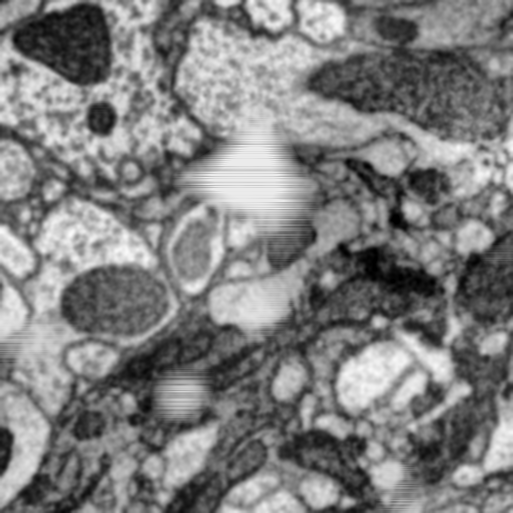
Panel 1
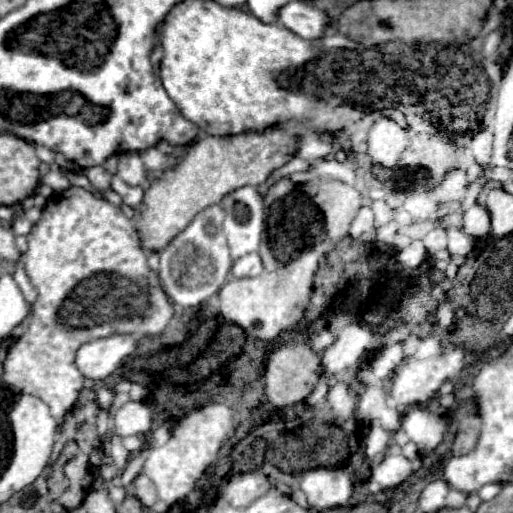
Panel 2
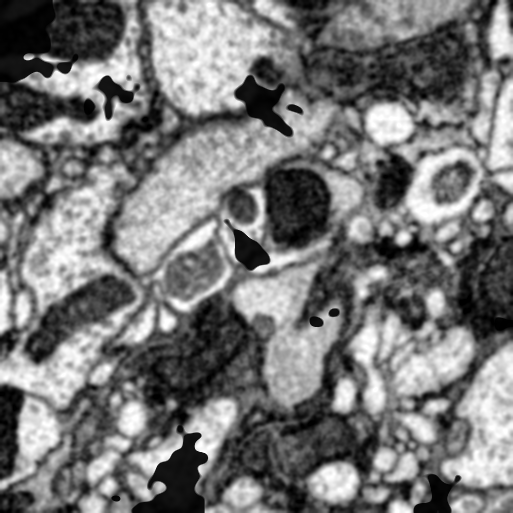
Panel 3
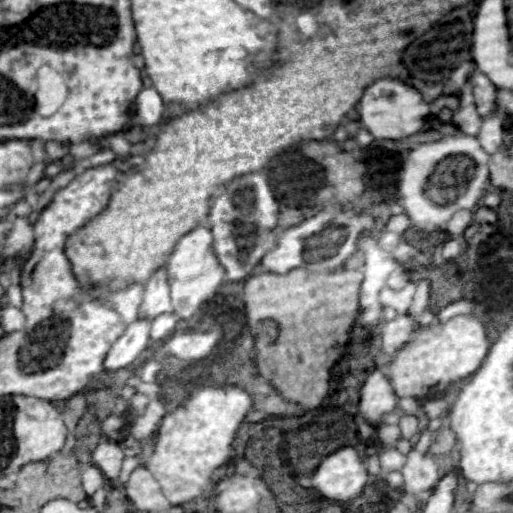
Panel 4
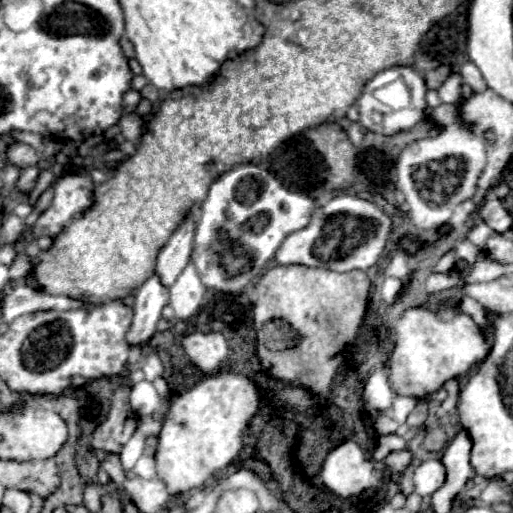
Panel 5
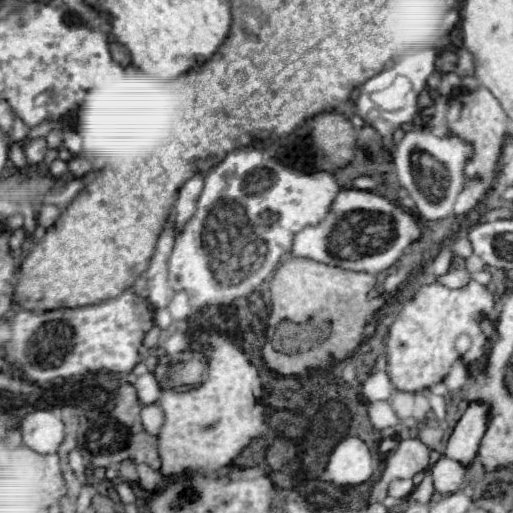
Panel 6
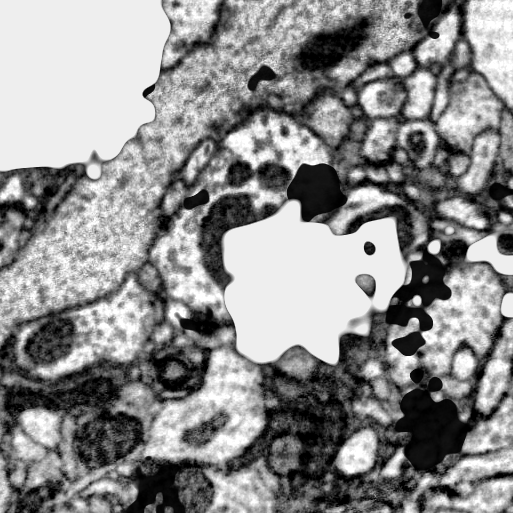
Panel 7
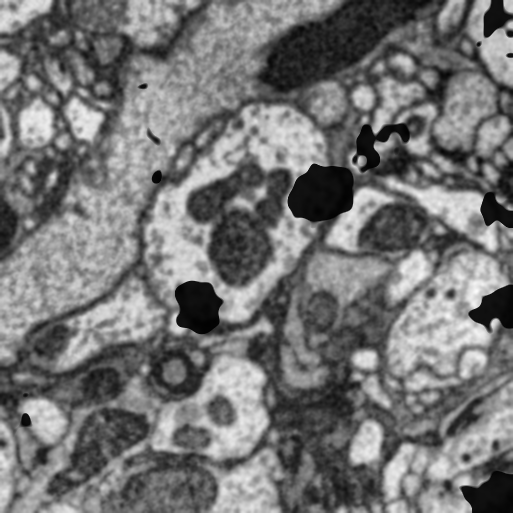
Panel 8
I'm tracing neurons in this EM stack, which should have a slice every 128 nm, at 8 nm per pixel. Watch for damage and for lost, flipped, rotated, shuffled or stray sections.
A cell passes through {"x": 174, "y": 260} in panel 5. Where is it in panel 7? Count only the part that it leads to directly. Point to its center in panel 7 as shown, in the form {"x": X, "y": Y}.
{"x": 198, "y": 160}

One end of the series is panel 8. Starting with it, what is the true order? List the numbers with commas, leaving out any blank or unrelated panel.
8, 7, 6, 5, 4, 3, 2, 1

